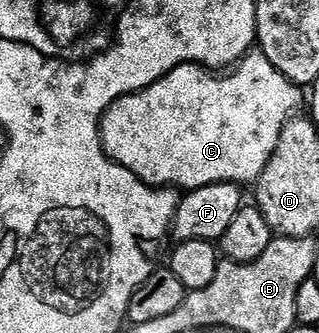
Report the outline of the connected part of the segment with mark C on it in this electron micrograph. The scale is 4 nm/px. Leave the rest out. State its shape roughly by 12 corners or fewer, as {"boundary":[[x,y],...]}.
{"boundary":[[258,50],[108,106],[103,150],[179,190],[254,185],[300,85]]}

